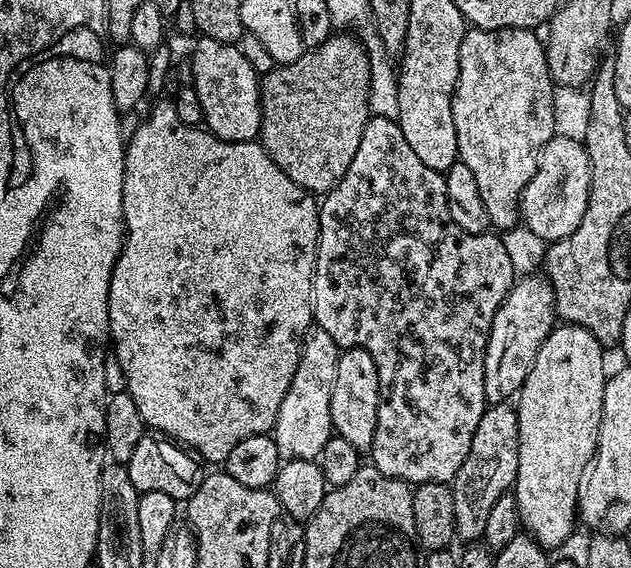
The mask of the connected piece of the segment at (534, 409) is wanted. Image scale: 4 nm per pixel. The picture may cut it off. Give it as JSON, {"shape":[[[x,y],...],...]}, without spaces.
{"shape":[[[559,324],[544,339],[536,355],[536,363],[532,363],[532,371],[528,371],[528,379],[524,379],[522,390],[516,395],[518,474],[512,492],[522,520],[521,528],[547,551],[564,544],[573,535],[574,525],[578,521],[578,485],[591,464],[598,442],[604,387],[608,376],[602,353],[604,346],[595,339],[590,329]]]}

